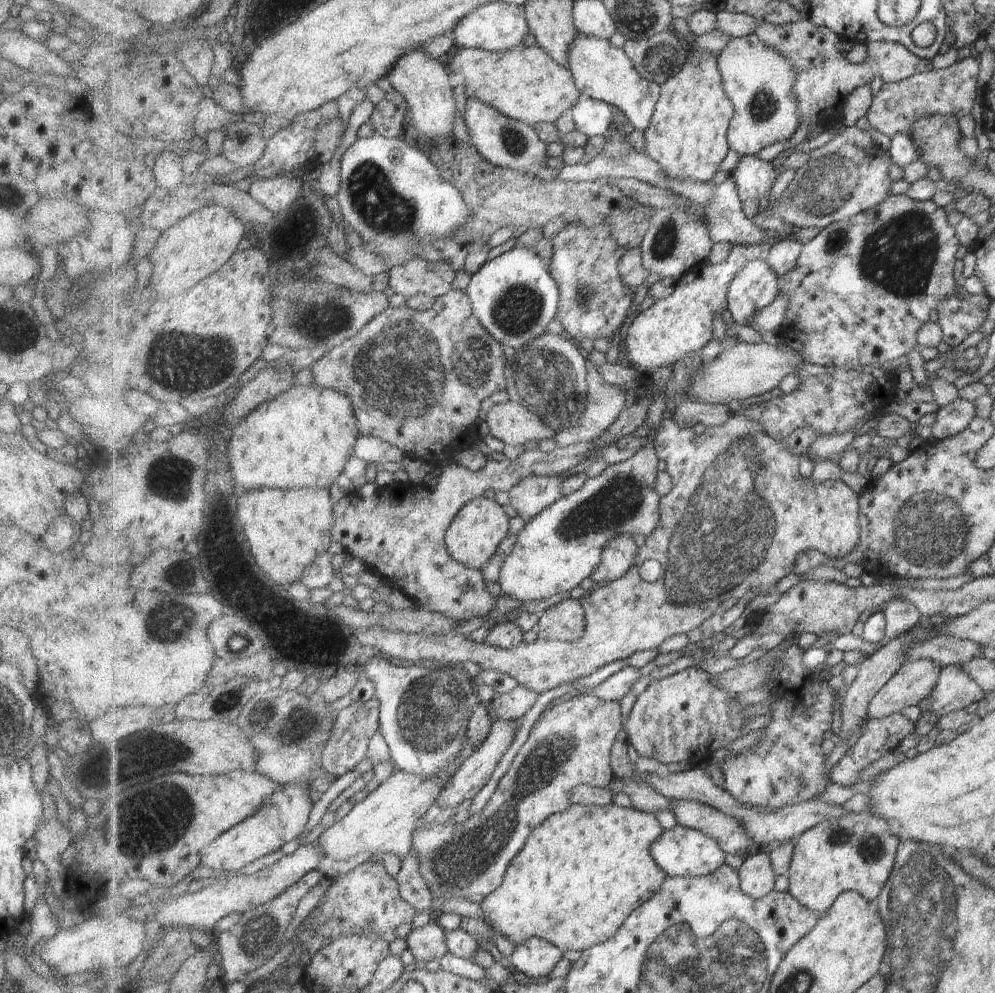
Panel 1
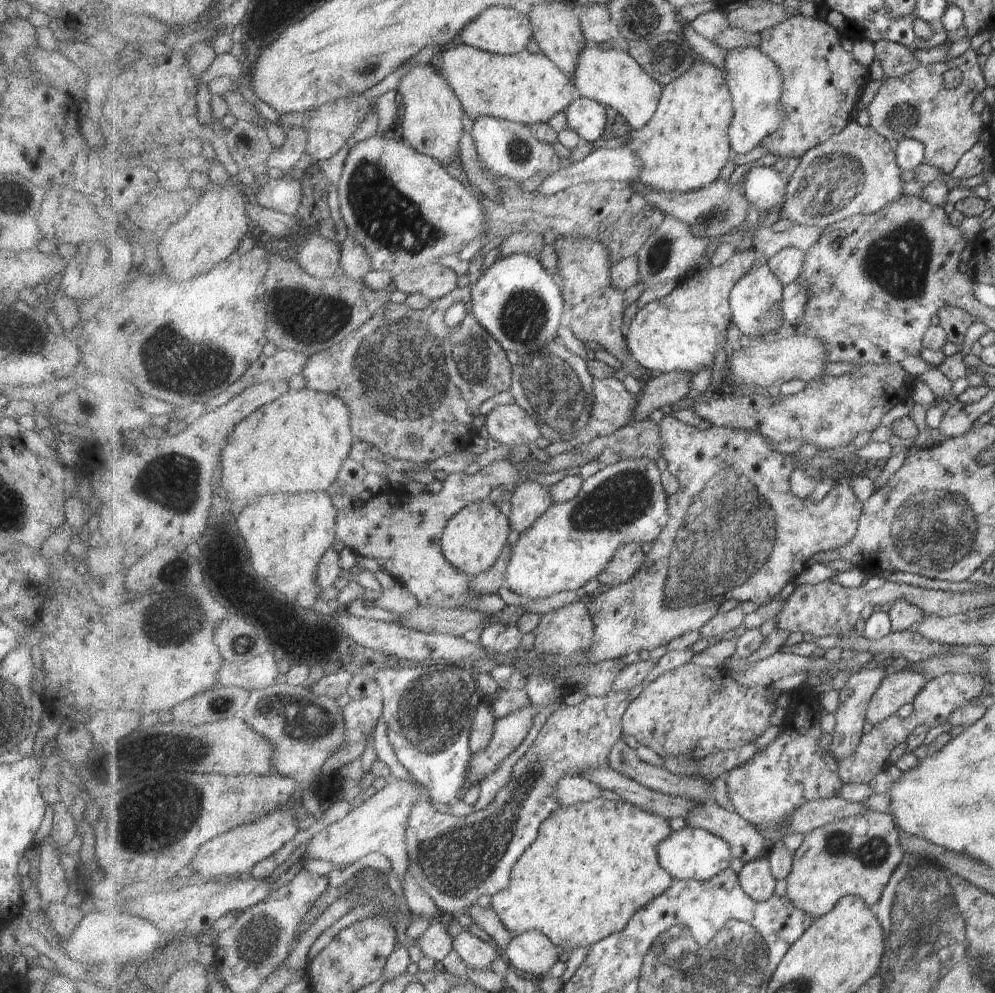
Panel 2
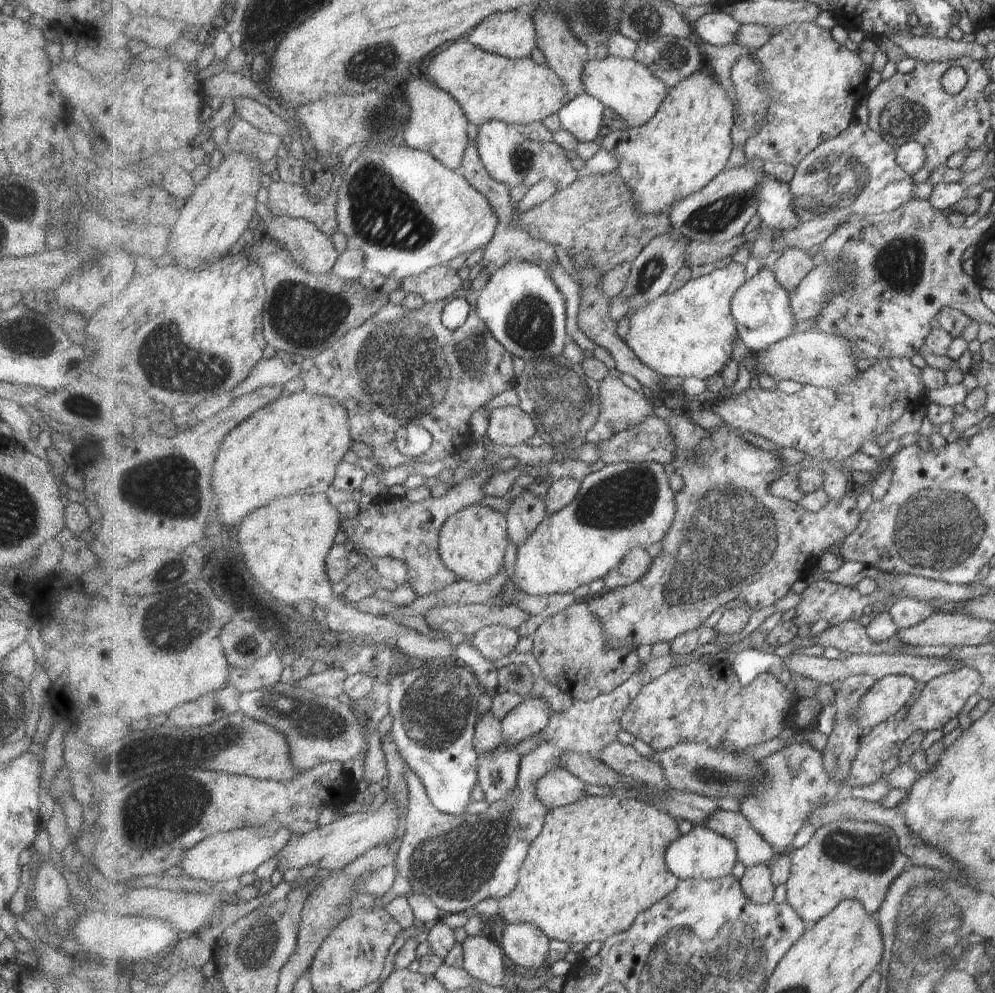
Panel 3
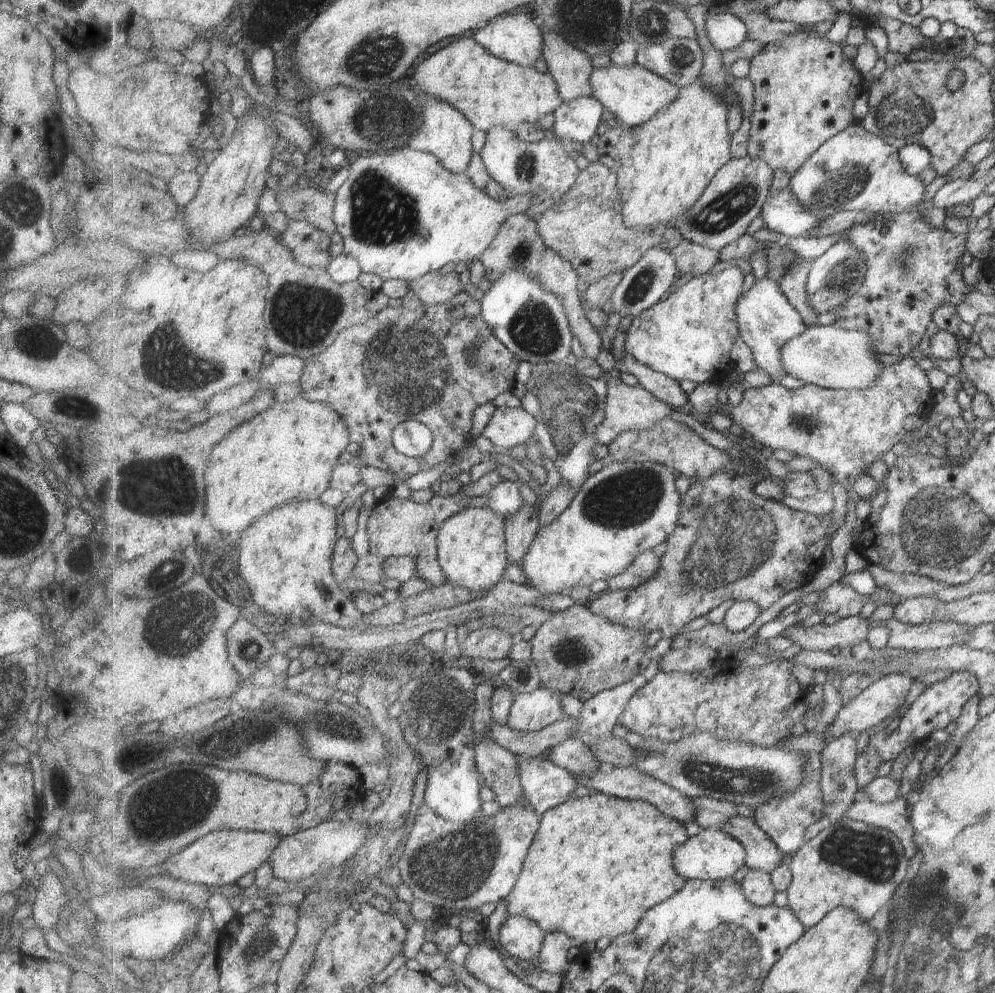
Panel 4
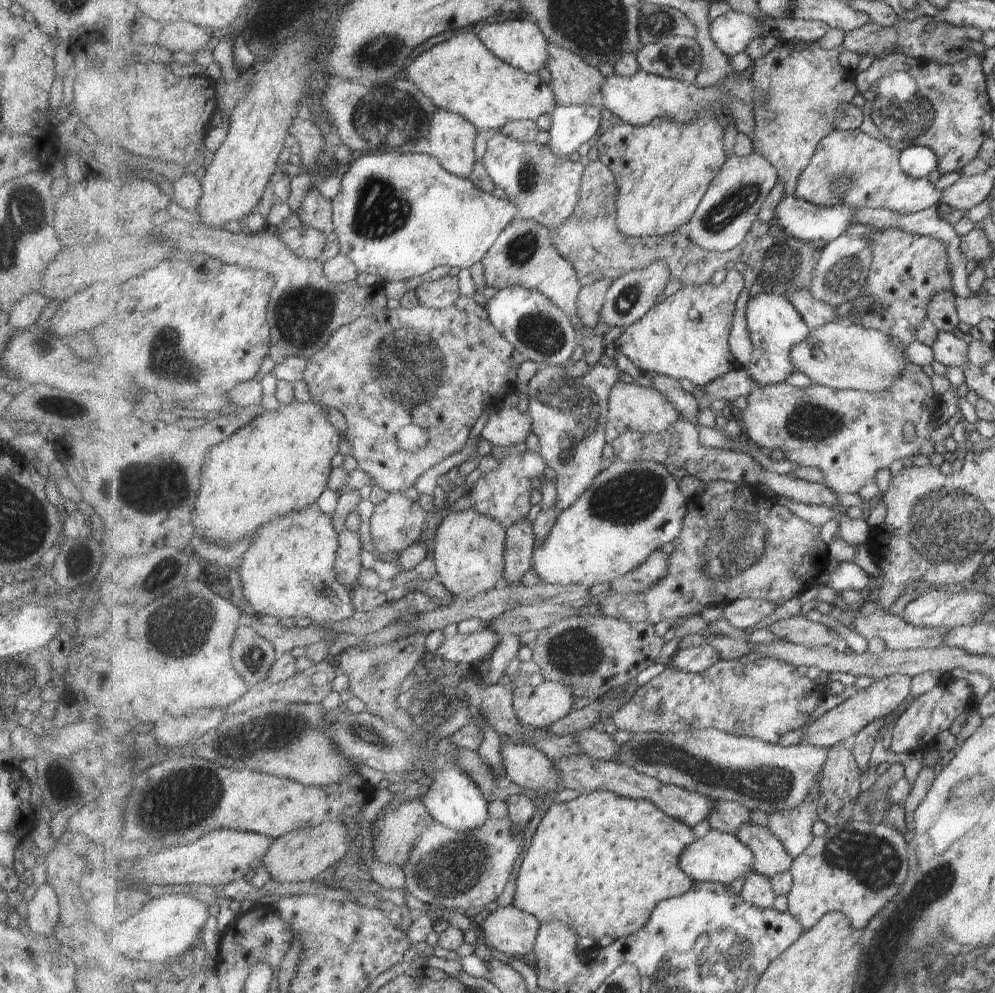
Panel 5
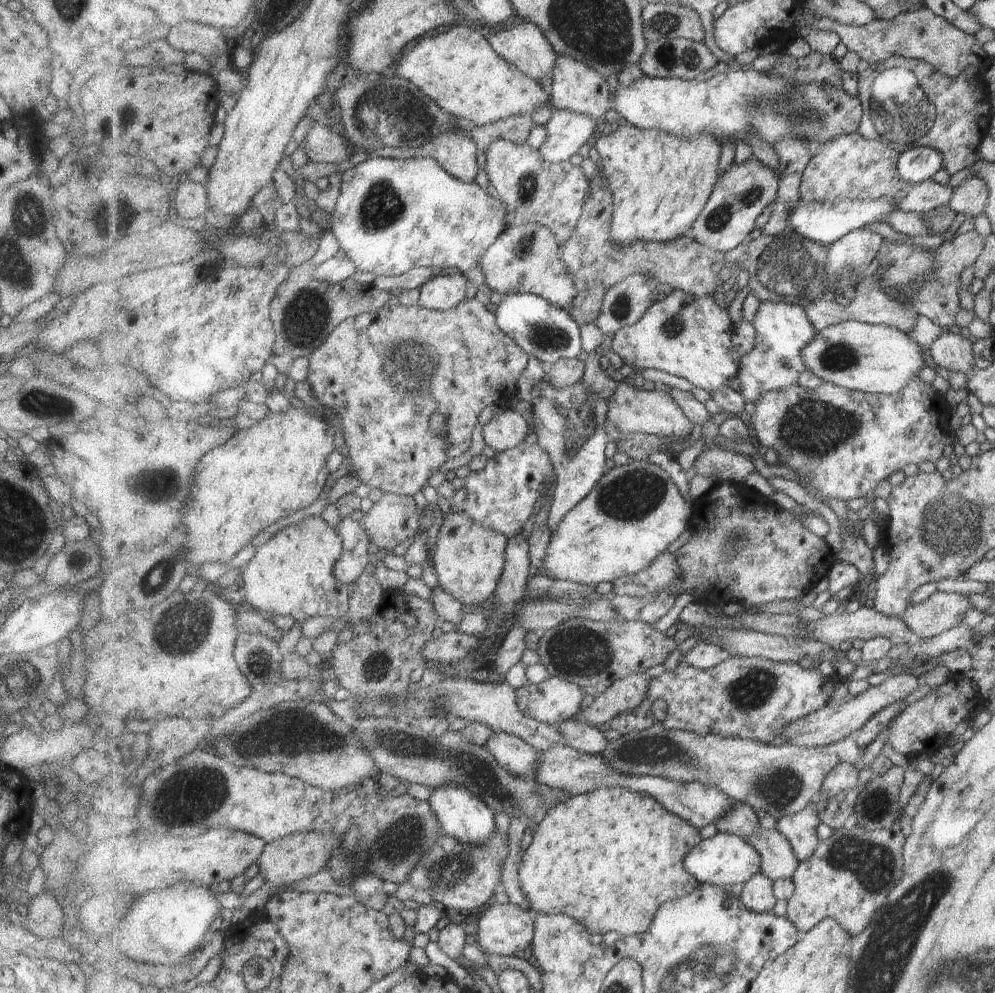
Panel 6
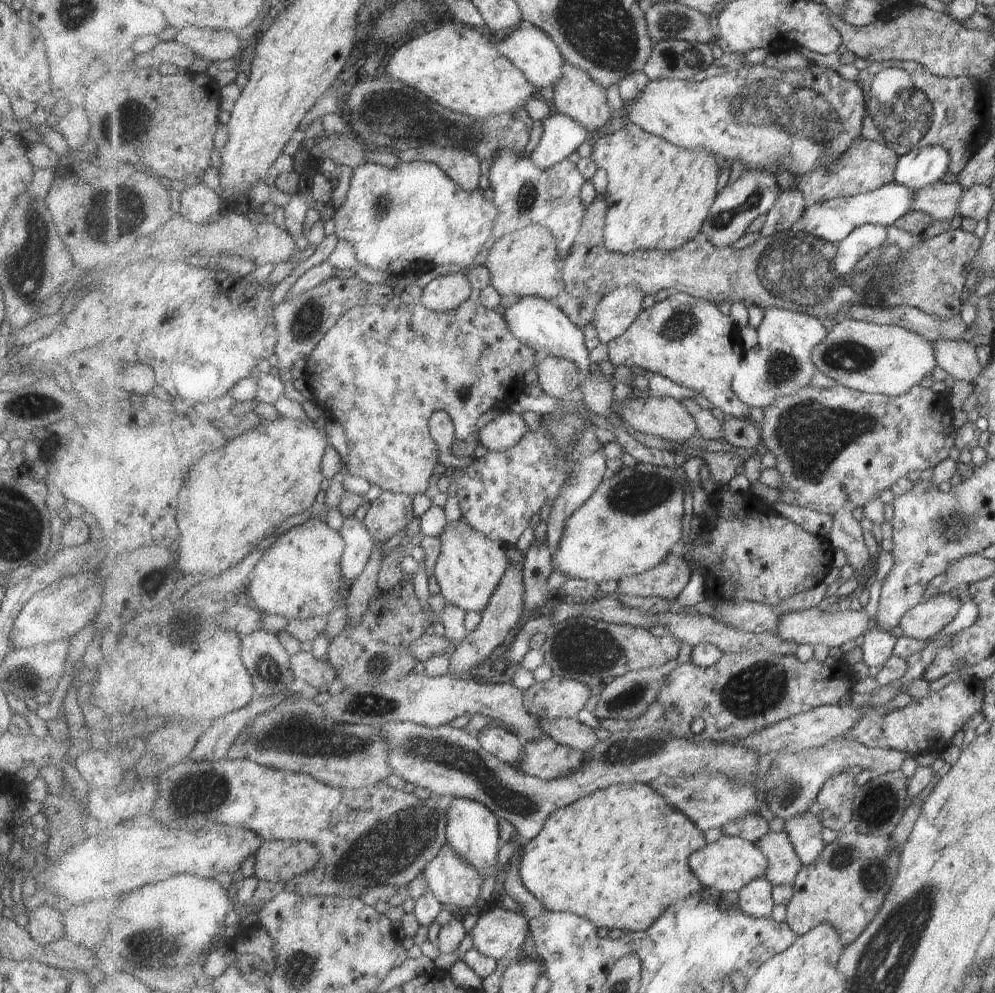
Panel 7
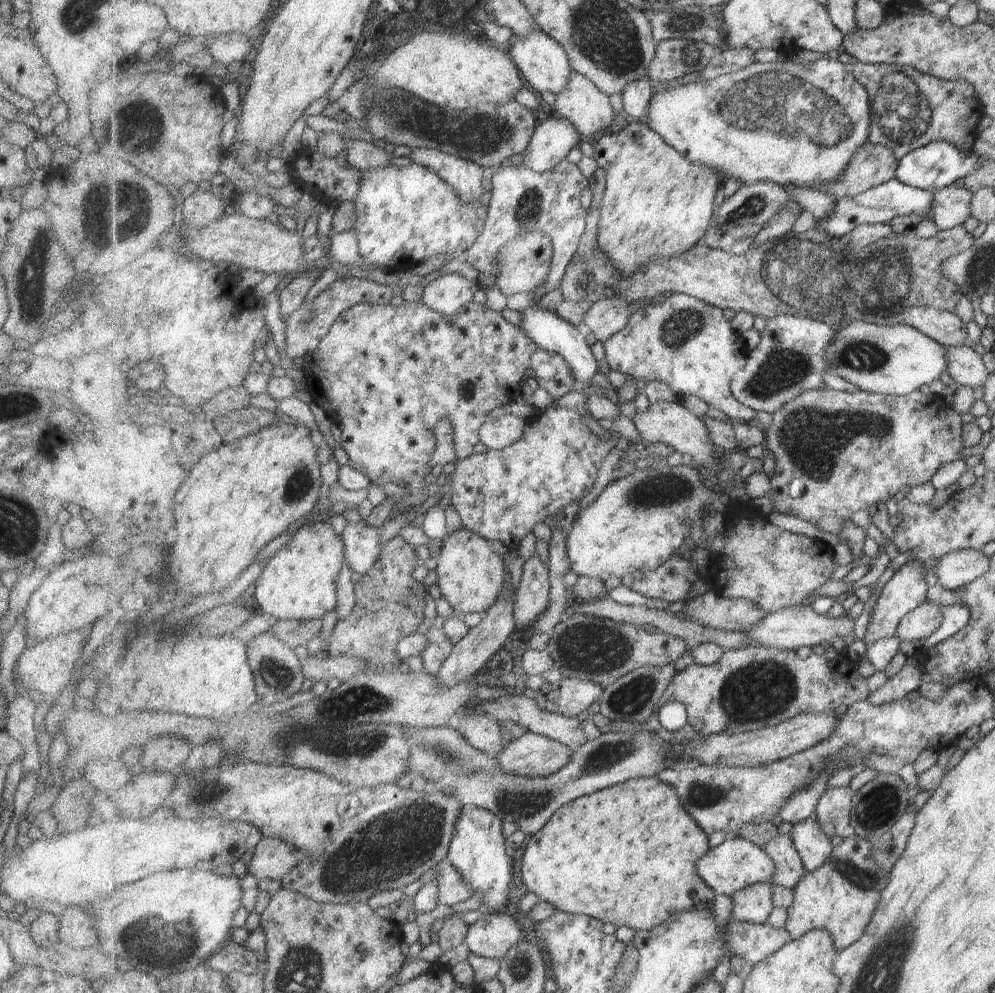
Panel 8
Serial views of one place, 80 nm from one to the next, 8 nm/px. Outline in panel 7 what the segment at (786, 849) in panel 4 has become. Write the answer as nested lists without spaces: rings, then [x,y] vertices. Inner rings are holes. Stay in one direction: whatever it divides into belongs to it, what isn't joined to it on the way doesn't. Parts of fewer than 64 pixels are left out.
[[[815,810],[805,816],[791,818],[784,824],[784,832],[791,838],[795,851],[804,866],[811,866],[820,859],[826,843],[821,836],[822,821]]]

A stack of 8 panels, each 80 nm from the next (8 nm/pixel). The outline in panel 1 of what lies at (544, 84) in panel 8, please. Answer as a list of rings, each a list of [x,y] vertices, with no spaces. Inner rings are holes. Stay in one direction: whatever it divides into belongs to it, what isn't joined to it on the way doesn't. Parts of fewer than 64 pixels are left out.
[[[506,2],[487,3],[472,10],[453,30],[454,45],[458,48],[471,47],[488,51],[506,51],[518,47],[530,34],[526,9]]]

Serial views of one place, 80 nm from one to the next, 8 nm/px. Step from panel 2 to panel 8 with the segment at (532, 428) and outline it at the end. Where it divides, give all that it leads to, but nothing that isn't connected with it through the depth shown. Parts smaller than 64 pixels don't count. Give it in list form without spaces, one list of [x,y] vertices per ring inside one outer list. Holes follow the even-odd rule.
[[[504,415],[490,419],[479,432],[480,442],[490,450],[501,450],[523,439],[526,418]]]

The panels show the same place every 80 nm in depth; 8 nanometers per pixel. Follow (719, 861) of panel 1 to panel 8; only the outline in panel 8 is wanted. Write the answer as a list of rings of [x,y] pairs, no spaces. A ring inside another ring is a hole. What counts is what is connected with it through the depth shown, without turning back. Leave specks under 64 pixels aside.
[[[727,837],[722,844],[711,848],[707,855],[701,856],[698,862],[699,874],[717,893],[727,896],[745,890],[757,884],[774,884],[778,866],[766,850],[742,837]]]

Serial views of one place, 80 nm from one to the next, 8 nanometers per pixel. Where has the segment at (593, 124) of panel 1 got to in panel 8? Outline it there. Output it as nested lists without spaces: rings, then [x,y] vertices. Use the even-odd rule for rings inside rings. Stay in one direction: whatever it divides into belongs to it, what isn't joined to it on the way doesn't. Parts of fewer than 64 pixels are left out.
[[[556,114],[543,116],[530,148],[524,153],[523,166],[537,173],[553,170],[573,148],[578,148],[579,137],[577,128],[569,120]]]

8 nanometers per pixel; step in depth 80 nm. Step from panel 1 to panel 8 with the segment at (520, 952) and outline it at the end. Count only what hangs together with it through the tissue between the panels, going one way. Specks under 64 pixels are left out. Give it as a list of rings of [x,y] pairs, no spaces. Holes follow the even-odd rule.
[[[511,914],[483,915],[472,924],[465,940],[470,954],[499,961],[521,940],[521,928]]]

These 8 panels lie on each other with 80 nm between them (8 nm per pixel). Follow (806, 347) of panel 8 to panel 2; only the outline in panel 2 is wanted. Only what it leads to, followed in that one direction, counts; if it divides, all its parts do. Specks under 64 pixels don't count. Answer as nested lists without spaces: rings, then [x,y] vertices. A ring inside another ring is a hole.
[[[768,264],[758,266],[749,271],[732,290],[730,305],[733,309],[733,322],[740,332],[753,340],[757,334],[769,330],[777,330],[783,322],[780,306],[782,305],[784,287],[779,277],[769,268]]]

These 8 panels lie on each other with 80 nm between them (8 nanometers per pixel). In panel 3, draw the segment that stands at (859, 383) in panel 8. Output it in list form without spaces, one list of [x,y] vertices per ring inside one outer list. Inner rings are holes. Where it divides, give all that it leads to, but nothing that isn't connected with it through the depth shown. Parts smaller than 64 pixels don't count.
[[[806,330],[795,333],[766,348],[755,356],[758,373],[768,374],[776,383],[797,381],[804,385],[835,388],[850,383],[860,372],[855,368],[850,342],[843,337],[825,331]]]

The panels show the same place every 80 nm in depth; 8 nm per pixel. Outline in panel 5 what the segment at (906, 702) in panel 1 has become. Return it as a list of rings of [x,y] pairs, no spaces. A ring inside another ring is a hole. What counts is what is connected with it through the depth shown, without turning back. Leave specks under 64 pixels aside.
[[[893,675],[880,681],[875,681],[869,688],[856,692],[855,695],[845,699],[840,705],[825,712],[814,722],[803,728],[803,743],[815,746],[832,746],[843,743],[855,734],[859,734],[863,728],[867,728],[871,722],[883,718],[899,708],[903,700],[907,700],[907,695],[911,690],[911,677],[907,675]]]

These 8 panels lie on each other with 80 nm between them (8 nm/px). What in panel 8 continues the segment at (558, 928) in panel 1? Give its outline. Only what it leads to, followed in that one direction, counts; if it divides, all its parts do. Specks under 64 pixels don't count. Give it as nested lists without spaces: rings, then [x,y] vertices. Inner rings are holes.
[[[658,774],[651,776],[651,778],[642,777],[627,780],[623,784],[617,784],[615,787],[583,796],[563,806],[550,819],[548,824],[545,824],[537,834],[531,837],[525,848],[521,873],[522,880],[527,886],[528,891],[536,895],[540,900],[551,902],[559,911],[586,915],[590,918],[601,920],[603,923],[614,925],[617,928],[626,926],[634,929],[636,932],[651,931],[653,928],[661,927],[661,924],[669,924],[671,920],[675,920],[683,912],[693,912],[693,910],[711,910],[713,912],[713,898],[715,898],[717,892],[703,880],[698,868],[699,858],[707,855],[707,852],[710,852],[710,850],[708,835],[682,806],[677,790],[661,780]]]

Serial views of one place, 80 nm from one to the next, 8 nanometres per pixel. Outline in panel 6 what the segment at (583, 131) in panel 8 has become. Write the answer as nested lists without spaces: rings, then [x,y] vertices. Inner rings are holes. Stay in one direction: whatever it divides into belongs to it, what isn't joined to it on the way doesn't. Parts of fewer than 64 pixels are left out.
[[[563,53],[558,54],[557,66],[552,78],[551,104],[553,108],[569,109],[578,113],[593,115],[598,122],[603,122],[613,115],[611,87],[603,75],[594,68],[589,68],[581,61],[575,60]]]

